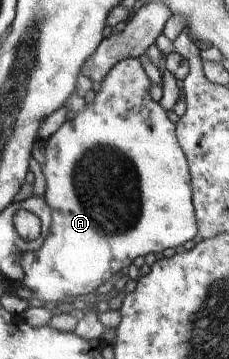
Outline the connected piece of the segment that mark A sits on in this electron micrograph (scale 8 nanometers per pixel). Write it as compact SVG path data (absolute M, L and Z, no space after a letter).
M128 58L117 63L106 74L104 81L101 83L102 89L96 95L95 101L87 105L82 111L77 112L75 119L65 121L60 129L47 139L46 163L41 167L47 180L45 199L52 210L51 237L46 238L47 245L43 245L43 249L38 250L39 253L27 252L27 281L22 281L21 286L29 289L33 297L45 302L45 304L53 303L55 306L67 297L73 298L75 295L93 294L108 279L116 279L132 264L136 257L150 254L162 256L174 252L176 247L183 246L187 241L195 239L195 236L198 235L192 203L190 172L185 155L176 139L176 127L168 119L167 113L160 103L151 100L149 94L151 82L139 59Z

